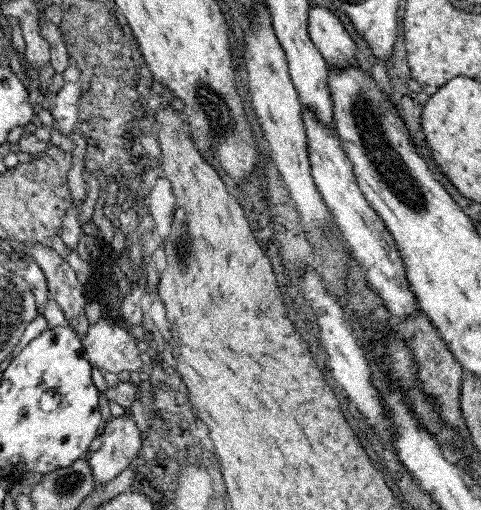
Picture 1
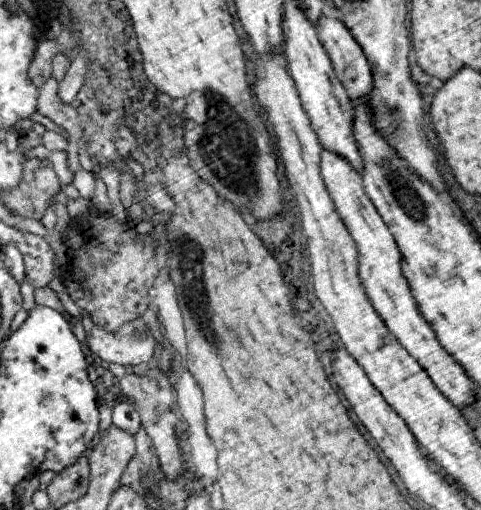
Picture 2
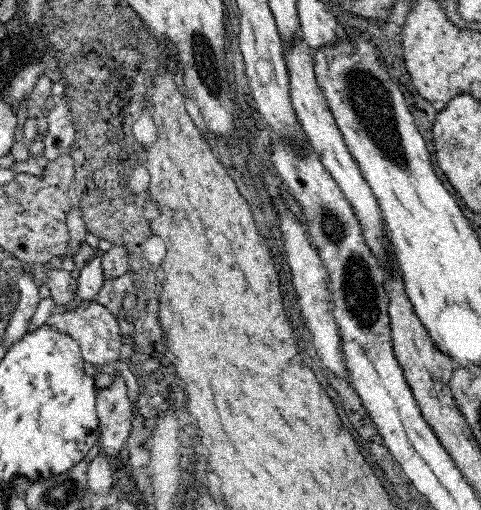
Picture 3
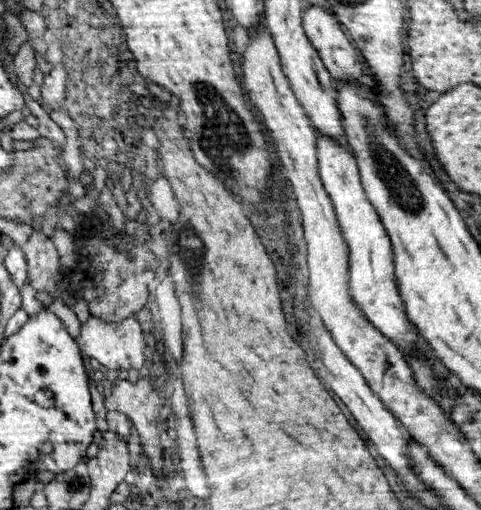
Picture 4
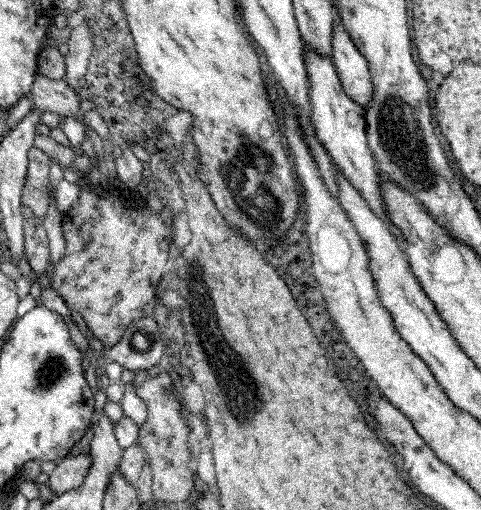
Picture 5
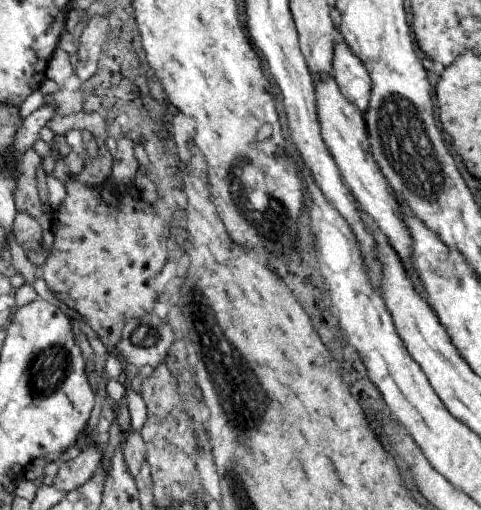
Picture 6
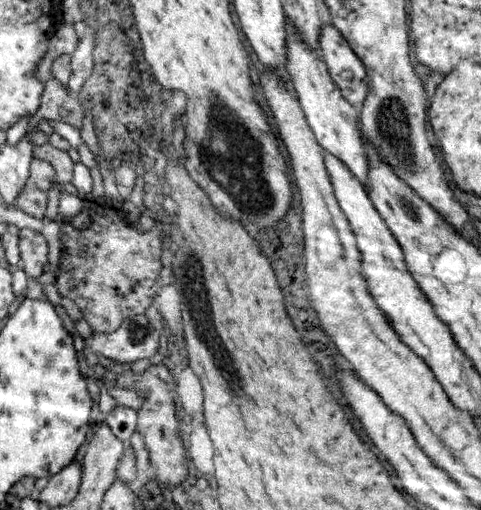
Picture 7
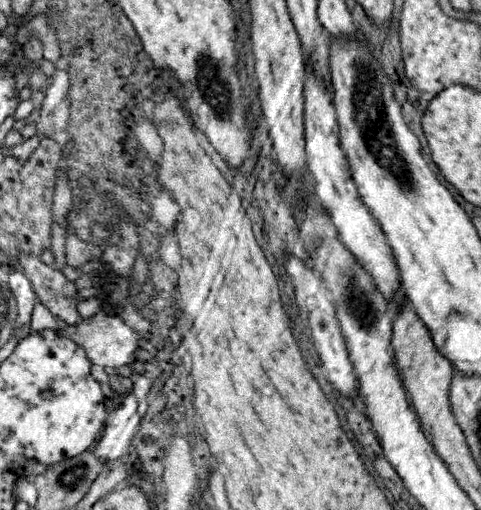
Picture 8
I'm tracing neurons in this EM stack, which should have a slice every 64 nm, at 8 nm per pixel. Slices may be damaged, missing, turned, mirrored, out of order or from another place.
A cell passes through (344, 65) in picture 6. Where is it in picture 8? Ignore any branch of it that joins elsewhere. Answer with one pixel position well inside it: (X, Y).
(335, 18)

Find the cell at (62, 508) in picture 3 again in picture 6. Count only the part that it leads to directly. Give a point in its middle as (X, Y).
(73, 473)

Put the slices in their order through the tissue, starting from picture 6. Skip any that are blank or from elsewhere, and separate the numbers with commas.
6, 5, 7, 2, 4, 1, 8, 3

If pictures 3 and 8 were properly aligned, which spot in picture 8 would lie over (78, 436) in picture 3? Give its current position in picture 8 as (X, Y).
(85, 427)

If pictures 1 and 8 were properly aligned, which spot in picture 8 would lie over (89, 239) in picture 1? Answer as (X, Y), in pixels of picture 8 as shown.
(78, 240)

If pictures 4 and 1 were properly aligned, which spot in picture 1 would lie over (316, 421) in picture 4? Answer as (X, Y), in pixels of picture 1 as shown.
(313, 414)

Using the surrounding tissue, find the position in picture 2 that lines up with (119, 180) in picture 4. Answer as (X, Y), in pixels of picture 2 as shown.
(116, 184)

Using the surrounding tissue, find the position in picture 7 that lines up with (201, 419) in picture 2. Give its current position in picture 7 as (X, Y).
(200, 416)

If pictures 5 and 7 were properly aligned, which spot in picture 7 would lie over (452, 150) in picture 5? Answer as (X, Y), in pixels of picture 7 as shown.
(447, 150)

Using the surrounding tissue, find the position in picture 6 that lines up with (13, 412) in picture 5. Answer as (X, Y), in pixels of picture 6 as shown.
(16, 412)

